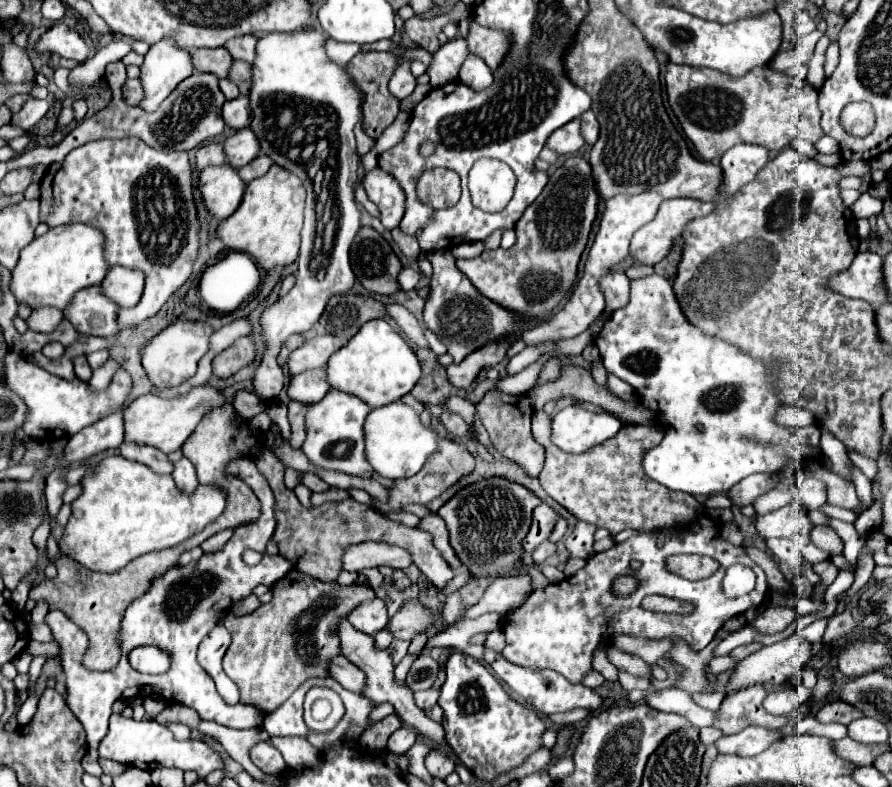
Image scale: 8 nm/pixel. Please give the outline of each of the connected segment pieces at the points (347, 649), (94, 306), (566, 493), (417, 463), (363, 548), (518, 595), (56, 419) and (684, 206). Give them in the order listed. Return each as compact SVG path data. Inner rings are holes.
M344 620L344 624L340 624L340 628L336 628L336 632L340 632L340 648L344 648L344 658L348 658L352 664L356 664L360 670L366 672L366 686L362 696L372 700L374 704L382 704L382 702L390 702L396 710L396 714L402 718L402 722L410 728L414 728L424 740L430 740L434 744L446 744L444 740L444 728L436 722L432 722L420 708L416 708L414 704L414 692L406 686L406 684L396 684L394 682L394 664L392 658L386 650L376 650L374 648L374 636L368 636L360 630L356 630L348 620Z
M90 286L76 292L72 304L64 308L64 318L70 320L80 334L112 338L120 330L116 312L118 306L100 292L100 286Z
M542 410L532 416L532 434L546 448L544 470L540 472L542 488L564 508L584 522L598 528L606 528L612 536L626 528L656 530L666 526L690 526L704 516L704 506L690 494L670 492L644 474L644 454L658 446L664 438L660 426L624 426L620 432L600 446L586 450L584 454L566 454L550 442L551 420Z
M396 400L368 414L368 420L364 424L366 460L382 478L410 478L424 466L428 456L436 450L436 436L438 434L432 428L424 428L420 424L420 416L410 406Z
M384 542L350 544L342 556L342 568L348 572L360 572L364 568L378 568L378 566L406 568L408 564L412 564L412 560L410 554L404 552L404 548L390 546Z
M528 576L496 578L486 588L480 602L474 604L472 608L468 608L466 614L463 614L456 622L462 618L476 618L480 614L484 614L484 612L498 612L498 614L506 616L516 606L520 606L526 600L526 596L530 596L530 592L532 592L532 586L530 586Z
M8 352L4 360L4 370L6 370L6 384L12 388L16 394L22 396L24 404L28 406L28 422L24 422L24 432L28 438L42 438L42 440L58 440L60 432L66 436L74 436L82 428L94 424L102 416L108 416L112 412L120 412L126 396L130 394L132 388L132 378L128 372L118 368L110 380L110 386L102 392L90 390L88 382L74 378L74 380L64 380L60 376L54 376L36 364L28 362L16 352Z
M672 198L672 200L664 200L660 204L660 210L656 214L656 218L652 222L648 222L646 226L642 226L634 236L632 236L632 244L630 244L630 258L634 260L636 266L654 266L656 262L664 260L666 254L672 248L674 238L682 236L682 228L686 222L706 216L714 210L712 202L700 202L700 200L692 200L692 198Z

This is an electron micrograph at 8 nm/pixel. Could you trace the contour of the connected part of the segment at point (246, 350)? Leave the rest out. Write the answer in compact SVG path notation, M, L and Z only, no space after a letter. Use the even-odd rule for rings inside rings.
M244 336L212 360L212 374L218 378L230 378L242 366L250 364L252 358L254 358L254 344L248 336Z

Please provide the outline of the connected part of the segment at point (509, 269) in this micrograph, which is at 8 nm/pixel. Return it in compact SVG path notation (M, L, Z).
M566 158L566 162L550 176L538 200L530 204L516 222L518 240L512 248L486 250L476 258L456 260L456 266L484 296L508 310L530 316L534 322L552 314L572 288L596 214L598 194L590 164L584 158Z

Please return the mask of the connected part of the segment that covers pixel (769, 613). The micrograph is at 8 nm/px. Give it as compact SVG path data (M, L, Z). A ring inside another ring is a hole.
M766 608L760 616L756 616L750 622L750 626L758 634L776 634L776 632L782 632L792 622L794 622L792 608Z

